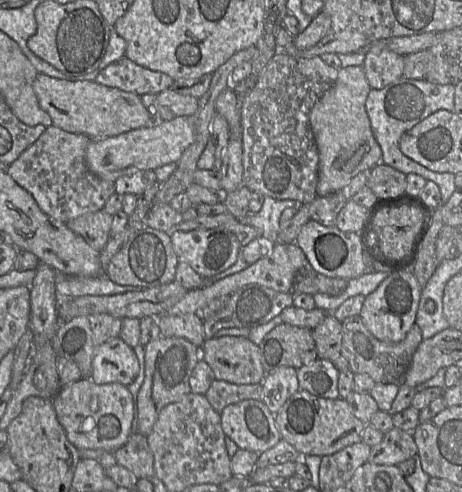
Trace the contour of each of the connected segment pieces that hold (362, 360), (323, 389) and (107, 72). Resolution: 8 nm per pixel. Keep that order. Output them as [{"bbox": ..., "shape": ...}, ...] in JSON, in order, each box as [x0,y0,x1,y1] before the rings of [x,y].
[{"bbox":[341,315,422,384],"shape":[[[360,315],[349,316],[341,322],[341,354],[349,362],[350,370],[355,373],[368,374],[375,383],[400,384],[410,366],[414,352],[422,342],[422,332],[413,324],[400,342],[384,342],[374,337],[362,323]]]},{"bbox":[296,358,340,399],"shape":[[[316,358],[296,369],[299,388],[314,396],[328,399],[340,398],[338,392],[338,369],[331,360]]]},{"bbox":[94,56,175,96],"shape":[[[125,56],[109,64],[94,81],[138,96],[157,95],[175,82],[167,74],[142,67]]]}]

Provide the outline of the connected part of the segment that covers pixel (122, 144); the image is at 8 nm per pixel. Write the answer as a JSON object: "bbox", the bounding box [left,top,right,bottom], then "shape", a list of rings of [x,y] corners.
{"bbox":[86,117,195,181],"shape":[[[192,117],[153,123],[110,138],[93,139],[86,150],[86,164],[96,176],[110,181],[139,170],[155,170],[176,163],[195,139]]]}

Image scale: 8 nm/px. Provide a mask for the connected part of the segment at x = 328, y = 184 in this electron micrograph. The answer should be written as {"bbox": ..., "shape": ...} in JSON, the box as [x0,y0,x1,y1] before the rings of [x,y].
{"bbox":[309,66,382,197],"shape":[[[347,66],[339,69],[334,84],[316,101],[309,113],[309,123],[318,150],[318,181],[316,194],[319,197],[341,191],[350,180],[363,171],[369,171],[381,162],[382,151],[371,130],[366,112],[366,99],[370,92],[363,66]]]}

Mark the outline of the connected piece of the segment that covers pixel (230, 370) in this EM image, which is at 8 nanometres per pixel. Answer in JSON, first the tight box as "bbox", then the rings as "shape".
{"bbox":[200,336,266,384],"shape":[[[222,336],[205,339],[200,357],[209,365],[217,380],[233,384],[262,384],[266,375],[260,361],[259,346],[242,336]]]}

